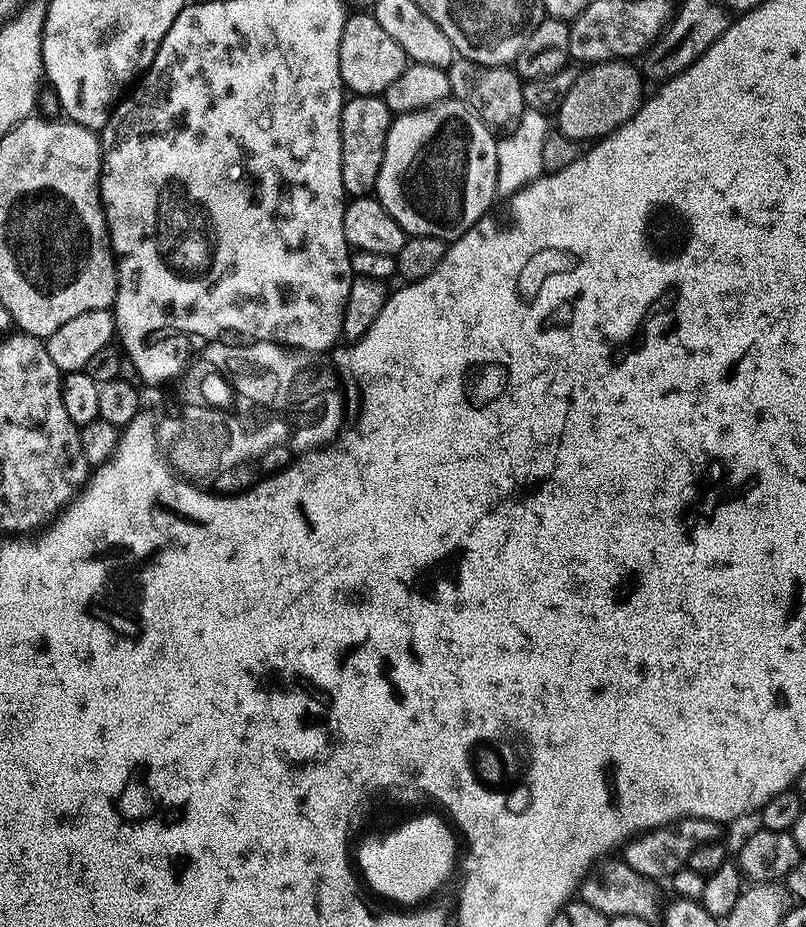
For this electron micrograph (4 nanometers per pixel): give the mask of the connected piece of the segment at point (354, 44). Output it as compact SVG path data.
M371 11L355 12L349 15L342 26L342 42L338 46L338 66L345 89L358 96L379 96L384 93L390 82L395 82L398 74L408 68L408 55L378 26Z

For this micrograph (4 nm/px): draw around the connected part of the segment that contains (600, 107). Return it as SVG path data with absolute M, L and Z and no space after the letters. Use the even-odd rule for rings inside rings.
M603 60L601 64L585 67L570 86L570 94L562 98L562 106L555 113L558 131L566 138L581 142L599 142L618 130L640 109L644 88L640 85L642 72L628 60Z

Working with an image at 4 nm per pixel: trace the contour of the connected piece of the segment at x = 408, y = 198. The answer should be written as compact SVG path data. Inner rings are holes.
M449 98L440 104L396 116L386 138L386 154L374 193L380 205L402 226L408 236L429 236L445 242L459 240L474 225L489 215L496 194L496 142L493 129L487 128L461 100Z

